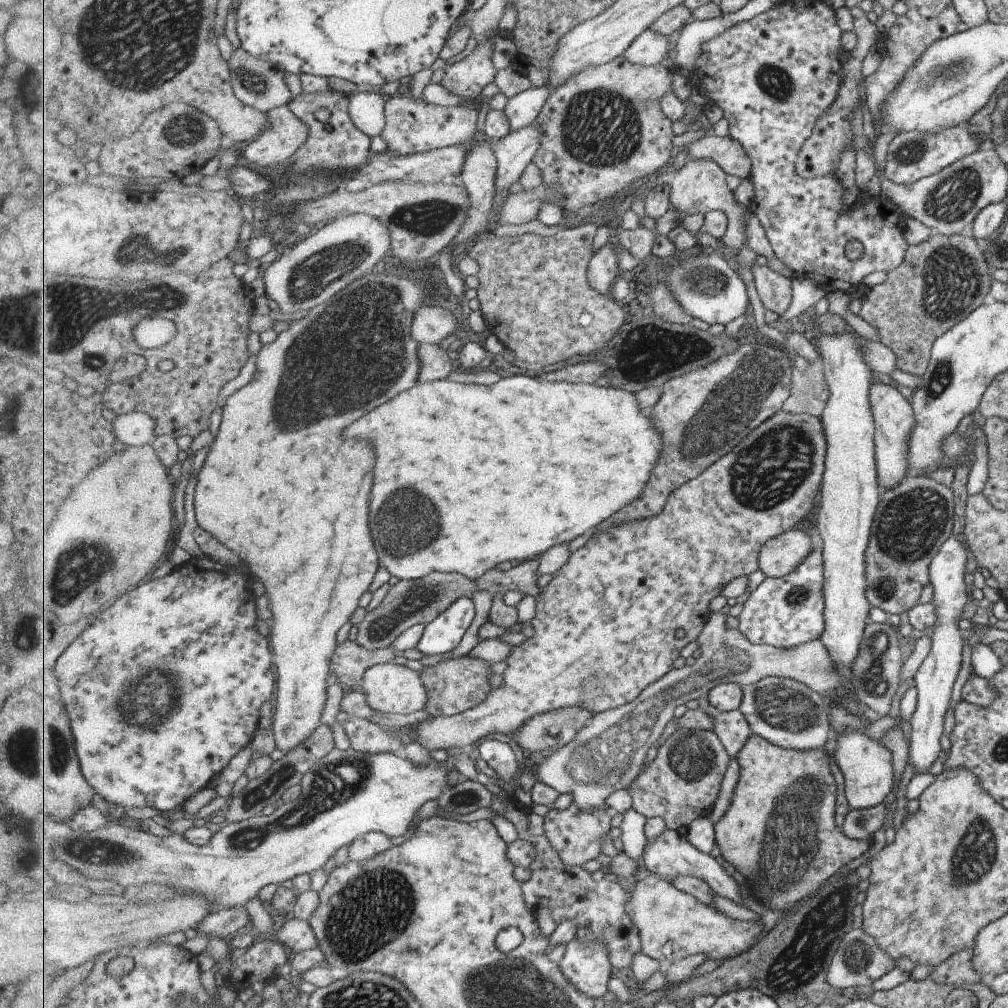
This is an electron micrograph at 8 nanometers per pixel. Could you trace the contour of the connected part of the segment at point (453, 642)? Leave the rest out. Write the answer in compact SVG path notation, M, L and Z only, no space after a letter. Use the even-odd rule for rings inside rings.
M471 597L459 598L446 612L426 626L418 650L426 656L448 654L460 646L476 620L476 604Z

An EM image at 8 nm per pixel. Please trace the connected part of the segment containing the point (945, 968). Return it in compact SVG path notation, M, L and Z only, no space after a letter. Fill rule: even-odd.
M964 949L947 958L942 964L930 969L929 977L936 984L966 987L972 983L984 982L981 976L972 968L973 952Z

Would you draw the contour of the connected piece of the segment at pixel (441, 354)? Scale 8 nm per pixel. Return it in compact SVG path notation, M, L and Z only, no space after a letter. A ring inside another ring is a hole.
M421 343L421 362L424 369L421 370L420 382L436 382L448 379L454 372L454 362L447 349L437 344Z

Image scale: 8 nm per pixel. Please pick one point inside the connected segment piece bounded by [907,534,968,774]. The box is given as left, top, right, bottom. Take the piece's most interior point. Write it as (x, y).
(935, 678)

